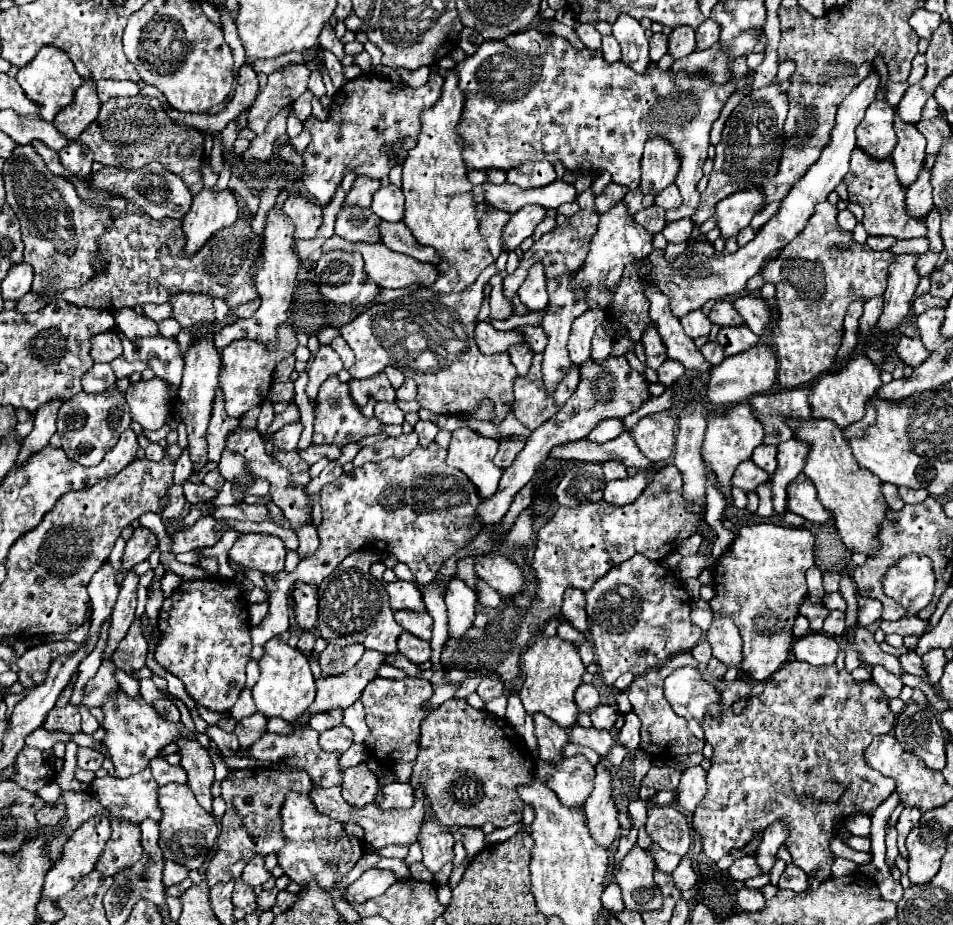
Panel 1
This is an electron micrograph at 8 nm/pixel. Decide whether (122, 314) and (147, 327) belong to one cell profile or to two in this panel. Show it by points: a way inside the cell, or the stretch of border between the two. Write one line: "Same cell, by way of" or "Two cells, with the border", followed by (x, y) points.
Same cell, by way of (134, 323)

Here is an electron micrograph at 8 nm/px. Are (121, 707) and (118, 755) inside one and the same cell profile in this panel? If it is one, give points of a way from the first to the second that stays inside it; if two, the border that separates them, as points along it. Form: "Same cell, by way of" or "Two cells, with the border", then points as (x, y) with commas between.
Same cell, by way of (119, 731)

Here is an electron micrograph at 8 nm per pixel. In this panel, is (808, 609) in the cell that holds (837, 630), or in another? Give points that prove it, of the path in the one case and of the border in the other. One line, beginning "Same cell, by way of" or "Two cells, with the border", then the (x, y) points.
Two cells, with the border (822, 632), (825, 619), (829, 616), (830, 610)

